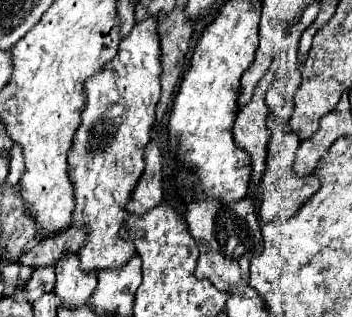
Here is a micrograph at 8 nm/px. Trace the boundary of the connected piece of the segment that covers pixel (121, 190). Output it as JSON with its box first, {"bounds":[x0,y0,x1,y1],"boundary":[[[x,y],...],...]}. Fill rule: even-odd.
{"bounds":[69,17,161,271],"boundary":[[[145,17],[141,23],[135,23],[131,33],[121,41],[113,61],[85,85],[87,105],[69,153],[77,203],[73,223],[85,225],[89,231],[87,243],[79,251],[83,271],[121,267],[135,255],[135,245],[131,245],[131,239],[123,239],[121,231],[125,205],[145,169],[143,151],[151,141],[151,129],[155,125],[161,71],[159,21],[157,17]]]}

